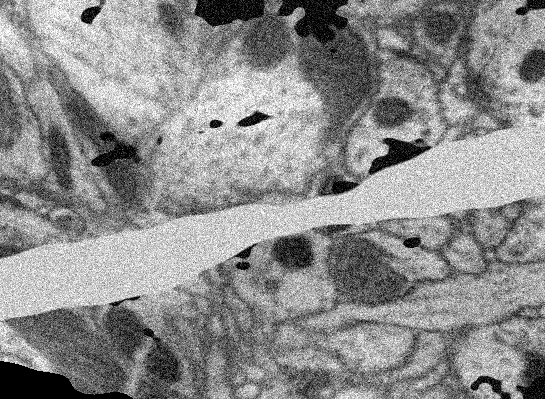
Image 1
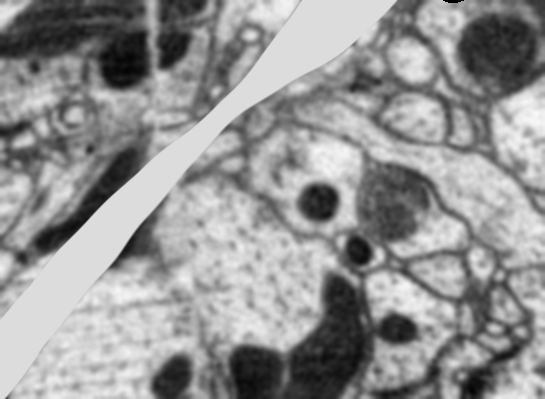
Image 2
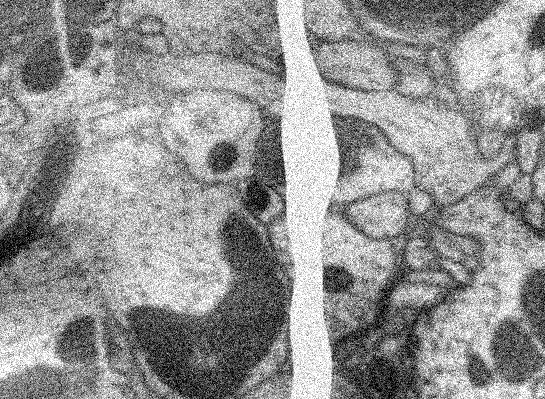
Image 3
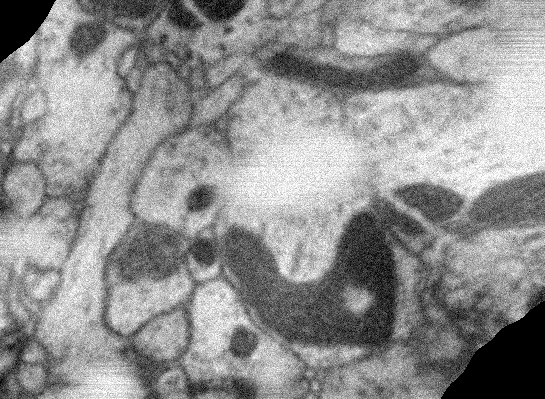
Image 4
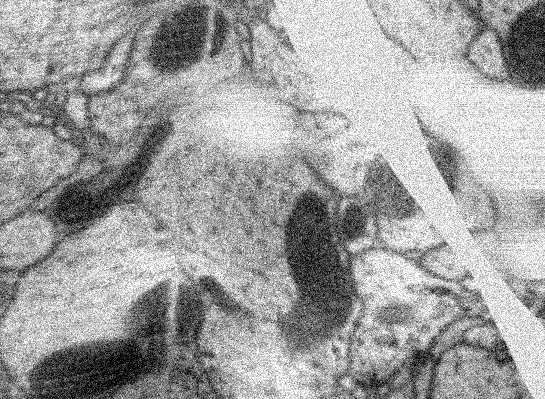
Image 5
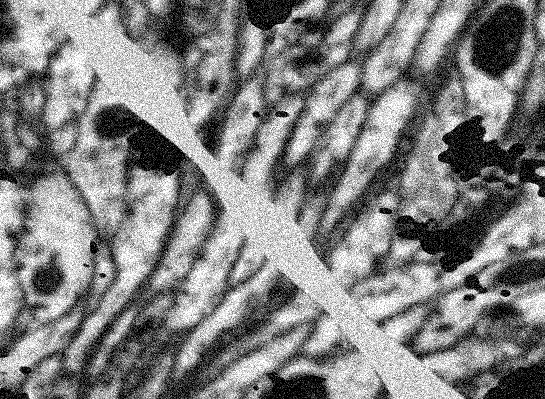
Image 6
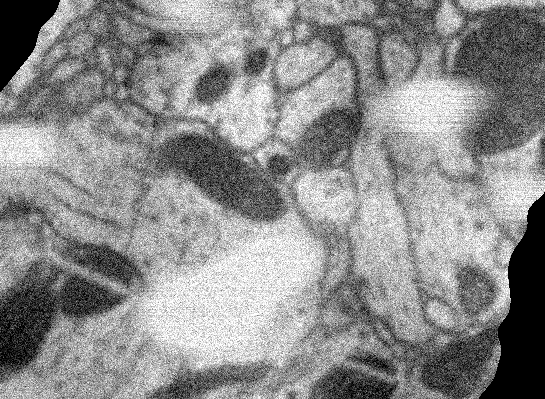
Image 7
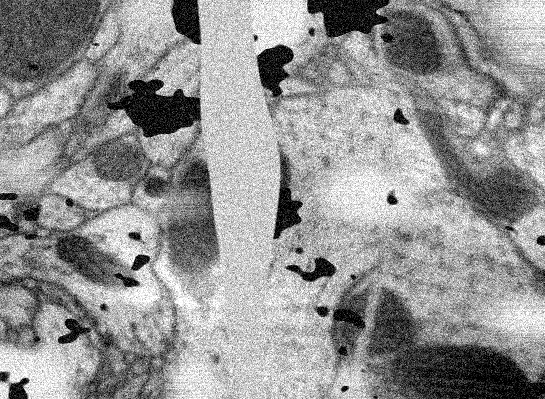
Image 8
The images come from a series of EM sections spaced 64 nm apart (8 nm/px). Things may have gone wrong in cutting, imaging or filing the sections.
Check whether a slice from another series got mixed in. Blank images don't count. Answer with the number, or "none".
6

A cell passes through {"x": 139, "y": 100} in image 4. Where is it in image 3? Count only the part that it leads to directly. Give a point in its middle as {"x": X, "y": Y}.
{"x": 440, "y": 145}

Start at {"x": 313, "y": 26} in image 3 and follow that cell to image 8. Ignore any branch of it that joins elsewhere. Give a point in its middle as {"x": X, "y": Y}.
{"x": 108, "y": 32}

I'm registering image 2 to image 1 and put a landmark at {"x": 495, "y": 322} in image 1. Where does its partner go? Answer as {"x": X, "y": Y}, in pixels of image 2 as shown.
{"x": 511, "y": 176}

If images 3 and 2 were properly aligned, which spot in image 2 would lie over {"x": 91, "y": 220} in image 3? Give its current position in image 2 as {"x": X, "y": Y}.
{"x": 191, "y": 248}

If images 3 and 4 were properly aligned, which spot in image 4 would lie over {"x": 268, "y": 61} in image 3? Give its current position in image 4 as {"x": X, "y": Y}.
{"x": 80, "y": 186}

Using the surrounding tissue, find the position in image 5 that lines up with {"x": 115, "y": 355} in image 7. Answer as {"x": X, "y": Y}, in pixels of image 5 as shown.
{"x": 111, "y": 270}

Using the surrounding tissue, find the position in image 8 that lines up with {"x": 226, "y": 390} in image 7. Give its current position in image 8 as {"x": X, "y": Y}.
{"x": 449, "y": 136}

